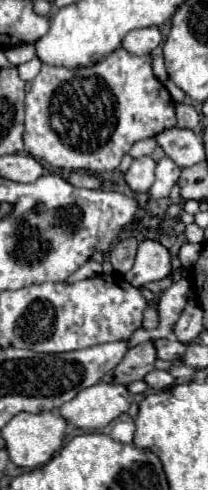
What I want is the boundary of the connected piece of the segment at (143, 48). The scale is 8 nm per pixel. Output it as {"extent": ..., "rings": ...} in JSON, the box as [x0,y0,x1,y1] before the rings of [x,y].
{"extent":[123,27,161,55],"rings":[[[145,27],[135,29],[123,39],[123,47],[133,55],[145,55],[151,53],[161,43],[161,31],[159,27]]]}

